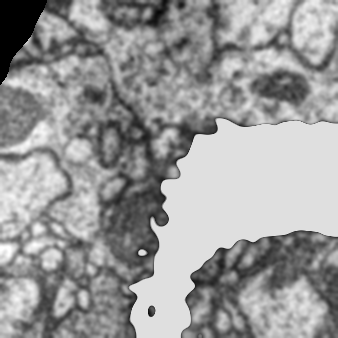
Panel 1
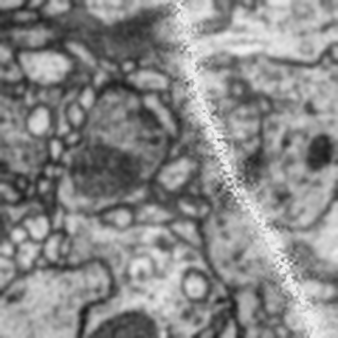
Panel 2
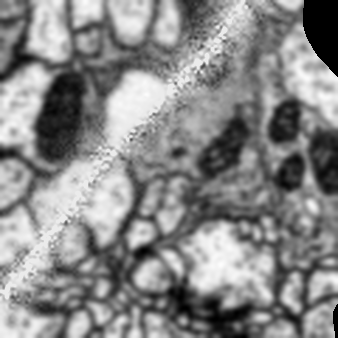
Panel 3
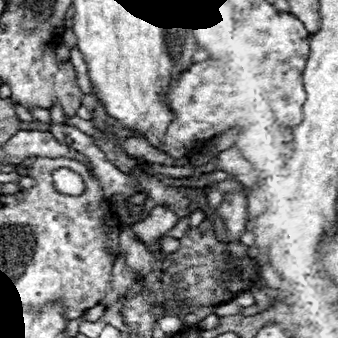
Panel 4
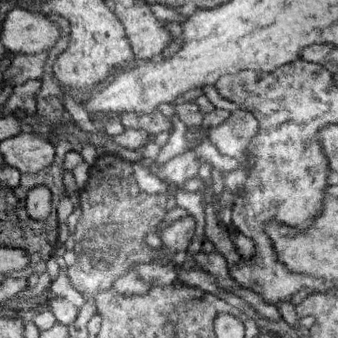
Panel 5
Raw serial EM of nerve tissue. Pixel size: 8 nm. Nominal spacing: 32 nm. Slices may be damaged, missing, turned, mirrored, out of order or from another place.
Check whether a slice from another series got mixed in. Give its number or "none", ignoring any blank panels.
3

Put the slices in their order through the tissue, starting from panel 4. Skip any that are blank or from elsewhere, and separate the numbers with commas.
4, 5, 2, 1

